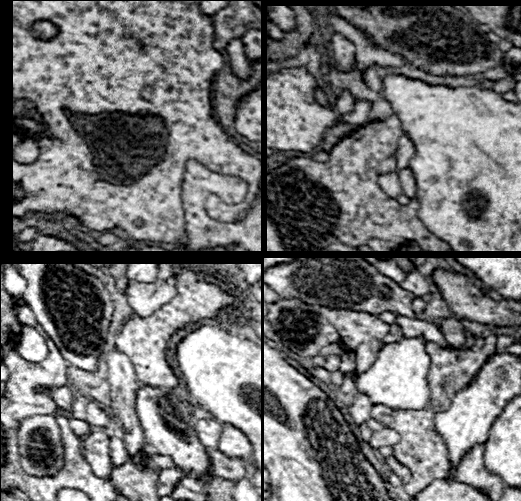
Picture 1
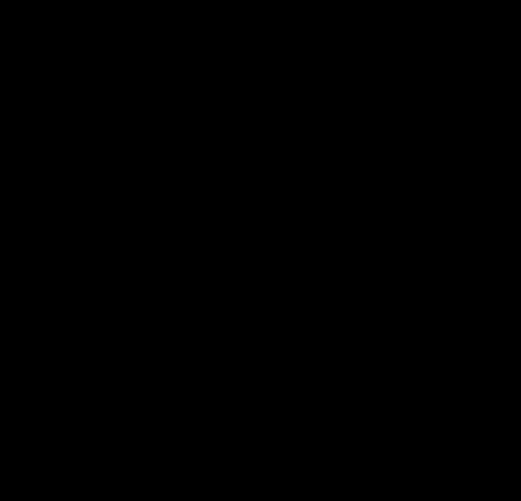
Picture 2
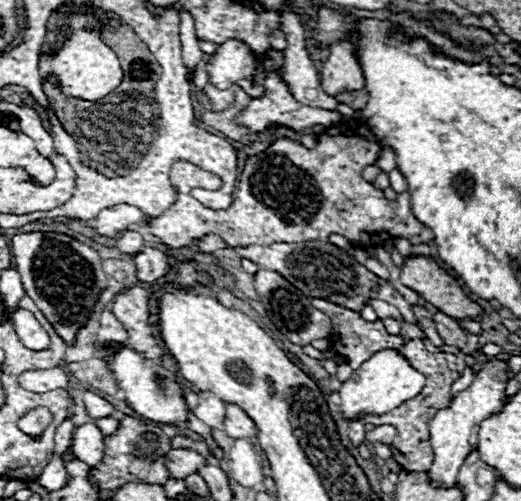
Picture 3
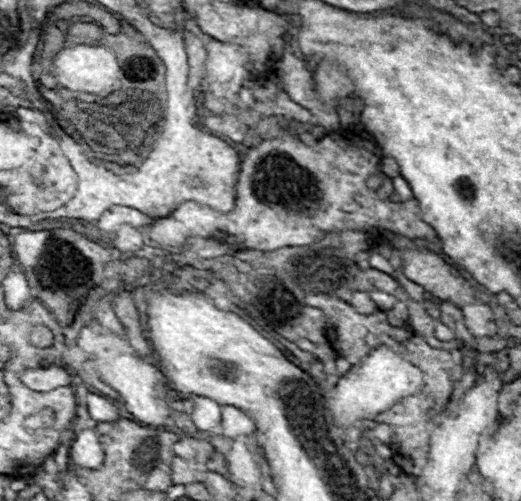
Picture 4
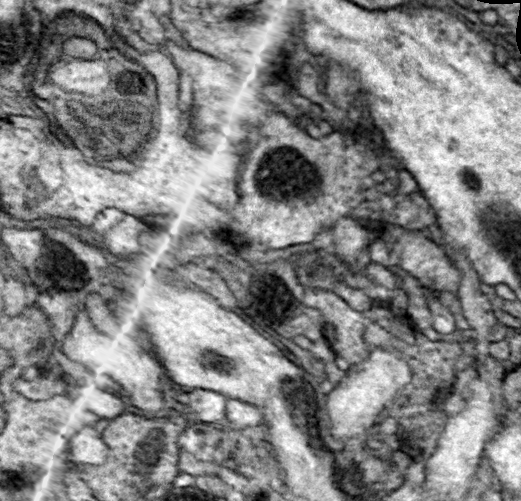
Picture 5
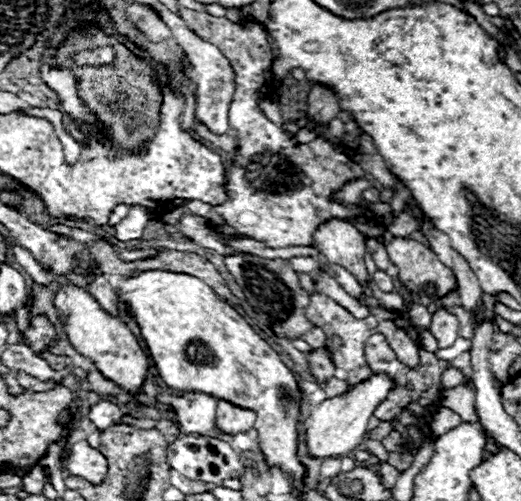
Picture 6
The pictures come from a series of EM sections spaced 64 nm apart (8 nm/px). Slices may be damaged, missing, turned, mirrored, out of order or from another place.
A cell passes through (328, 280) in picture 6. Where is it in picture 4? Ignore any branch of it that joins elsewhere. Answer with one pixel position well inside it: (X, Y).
(362, 301)

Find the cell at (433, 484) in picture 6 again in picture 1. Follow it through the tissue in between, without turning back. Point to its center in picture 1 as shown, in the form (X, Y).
(473, 414)

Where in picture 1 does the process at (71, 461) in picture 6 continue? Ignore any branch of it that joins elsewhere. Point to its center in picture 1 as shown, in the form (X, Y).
(95, 447)

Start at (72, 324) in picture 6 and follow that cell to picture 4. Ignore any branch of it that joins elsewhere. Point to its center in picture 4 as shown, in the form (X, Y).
(144, 388)

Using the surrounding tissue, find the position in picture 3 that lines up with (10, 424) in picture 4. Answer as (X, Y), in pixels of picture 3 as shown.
(7, 424)

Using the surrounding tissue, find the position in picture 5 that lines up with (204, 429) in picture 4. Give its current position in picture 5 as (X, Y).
(209, 421)

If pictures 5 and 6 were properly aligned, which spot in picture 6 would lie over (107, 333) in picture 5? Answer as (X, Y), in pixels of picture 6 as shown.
(111, 319)

